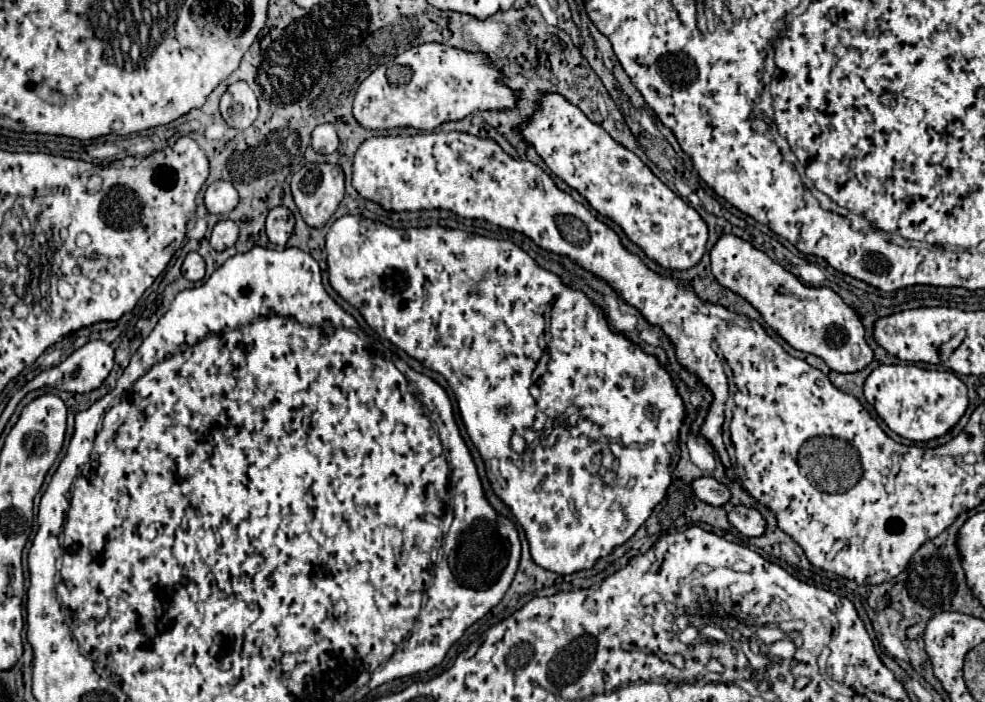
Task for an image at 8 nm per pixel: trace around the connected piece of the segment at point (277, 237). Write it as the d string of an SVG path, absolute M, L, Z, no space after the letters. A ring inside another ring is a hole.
M275 207L271 209L271 213L267 215L267 237L271 243L285 247L287 239L293 233L293 225L295 225L295 217L287 207Z

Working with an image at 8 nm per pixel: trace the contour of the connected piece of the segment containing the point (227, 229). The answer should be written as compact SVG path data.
M231 219L219 221L211 231L211 247L215 251L223 251L227 247L233 247L237 237L239 237L239 227Z

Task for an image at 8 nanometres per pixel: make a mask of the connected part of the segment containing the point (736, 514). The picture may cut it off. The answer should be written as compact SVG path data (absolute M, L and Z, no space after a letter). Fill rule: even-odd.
M737 505L731 511L727 511L727 519L739 533L743 533L747 537L759 537L765 533L765 521L763 521L761 513L753 507Z

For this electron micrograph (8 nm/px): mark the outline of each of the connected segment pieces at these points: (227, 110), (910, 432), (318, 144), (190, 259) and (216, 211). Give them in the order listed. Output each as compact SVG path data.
M243 81L229 85L219 103L221 117L229 127L247 129L257 119L257 97L251 87Z
M879 365L865 379L863 395L889 429L911 441L929 441L945 435L969 405L967 387L955 373L917 365Z
M323 123L323 125L317 125L311 133L311 147L315 153L323 153L323 155L329 155L337 149L339 145L339 139L337 139L337 131L331 123Z
M187 253L185 261L183 261L183 267L181 267L181 273L189 281L201 281L203 275L205 275L205 261L203 261L203 257L199 253Z
M215 181L205 191L205 207L213 215L227 215L239 203L237 189L227 181Z

